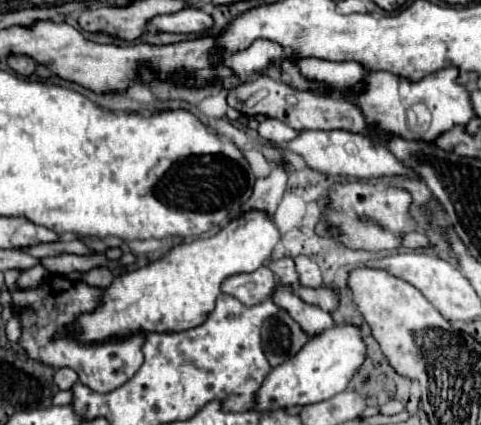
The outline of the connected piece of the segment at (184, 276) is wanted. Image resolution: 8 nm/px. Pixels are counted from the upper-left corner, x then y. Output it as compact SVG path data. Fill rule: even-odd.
M251 211L221 227L219 233L211 239L195 239L191 243L177 245L163 259L153 261L137 271L115 277L115 281L107 287L107 299L103 299L103 307L99 307L95 315L87 315L87 319L83 319L83 335L87 335L87 339L103 339L103 335L115 335L115 331L135 331L135 327L143 327L143 331L147 333L181 331L187 327L195 327L203 323L207 313L213 309L225 277L259 269L269 259L279 239L281 235L275 223L267 219L267 215L263 215L261 211Z

